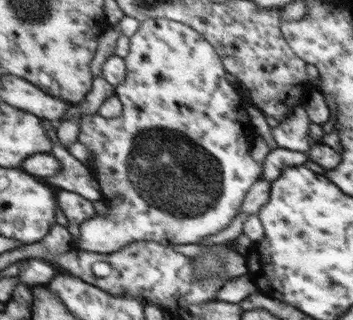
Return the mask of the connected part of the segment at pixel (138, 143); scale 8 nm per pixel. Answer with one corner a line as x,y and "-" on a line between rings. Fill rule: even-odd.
166,18
147,19
143,21
138,31
129,38
129,54
123,58
126,66
126,79
115,87
115,94
123,104
122,114
116,118
104,118
95,115
81,115
79,143
84,144
92,154
92,170
95,179
101,187
102,197
112,203
113,209
106,214
96,213
92,218
80,223
80,239
74,242
74,248
80,251
110,254
120,250
137,240
152,240
164,246
171,244
199,244
203,238
218,234
232,222
232,219
242,212
241,206
250,187
262,178
262,166
251,155
252,141
255,137
253,126
246,111
248,105
241,101
236,89
226,79
222,60
214,48
200,35
184,24

